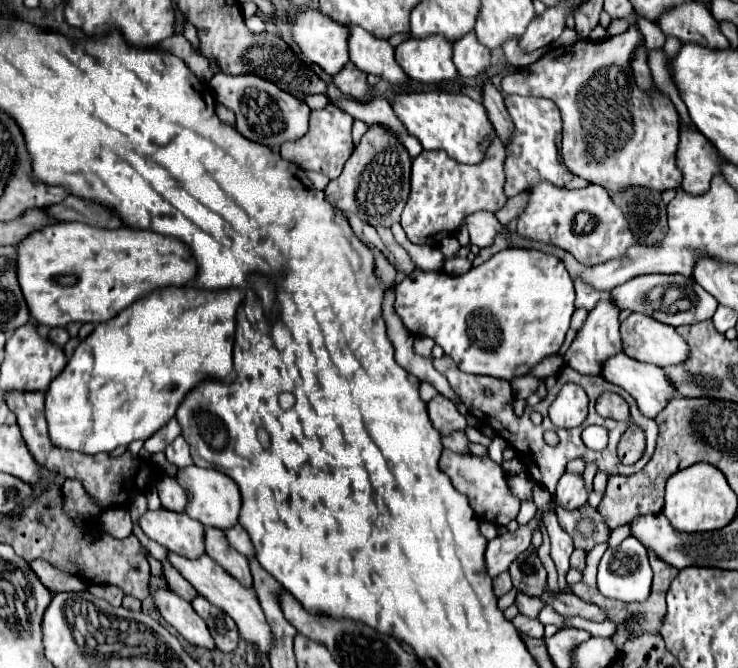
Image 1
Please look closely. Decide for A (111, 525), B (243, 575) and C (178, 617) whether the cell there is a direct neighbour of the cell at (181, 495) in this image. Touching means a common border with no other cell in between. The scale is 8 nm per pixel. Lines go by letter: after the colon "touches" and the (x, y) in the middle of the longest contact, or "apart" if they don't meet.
A: apart
B: apart
C: apart

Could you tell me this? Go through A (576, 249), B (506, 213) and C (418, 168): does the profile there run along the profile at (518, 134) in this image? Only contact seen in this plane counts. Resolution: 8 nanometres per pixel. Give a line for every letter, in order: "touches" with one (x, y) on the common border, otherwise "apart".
A: touches (556, 185)
B: touches (516, 195)
C: touches (503, 172)

